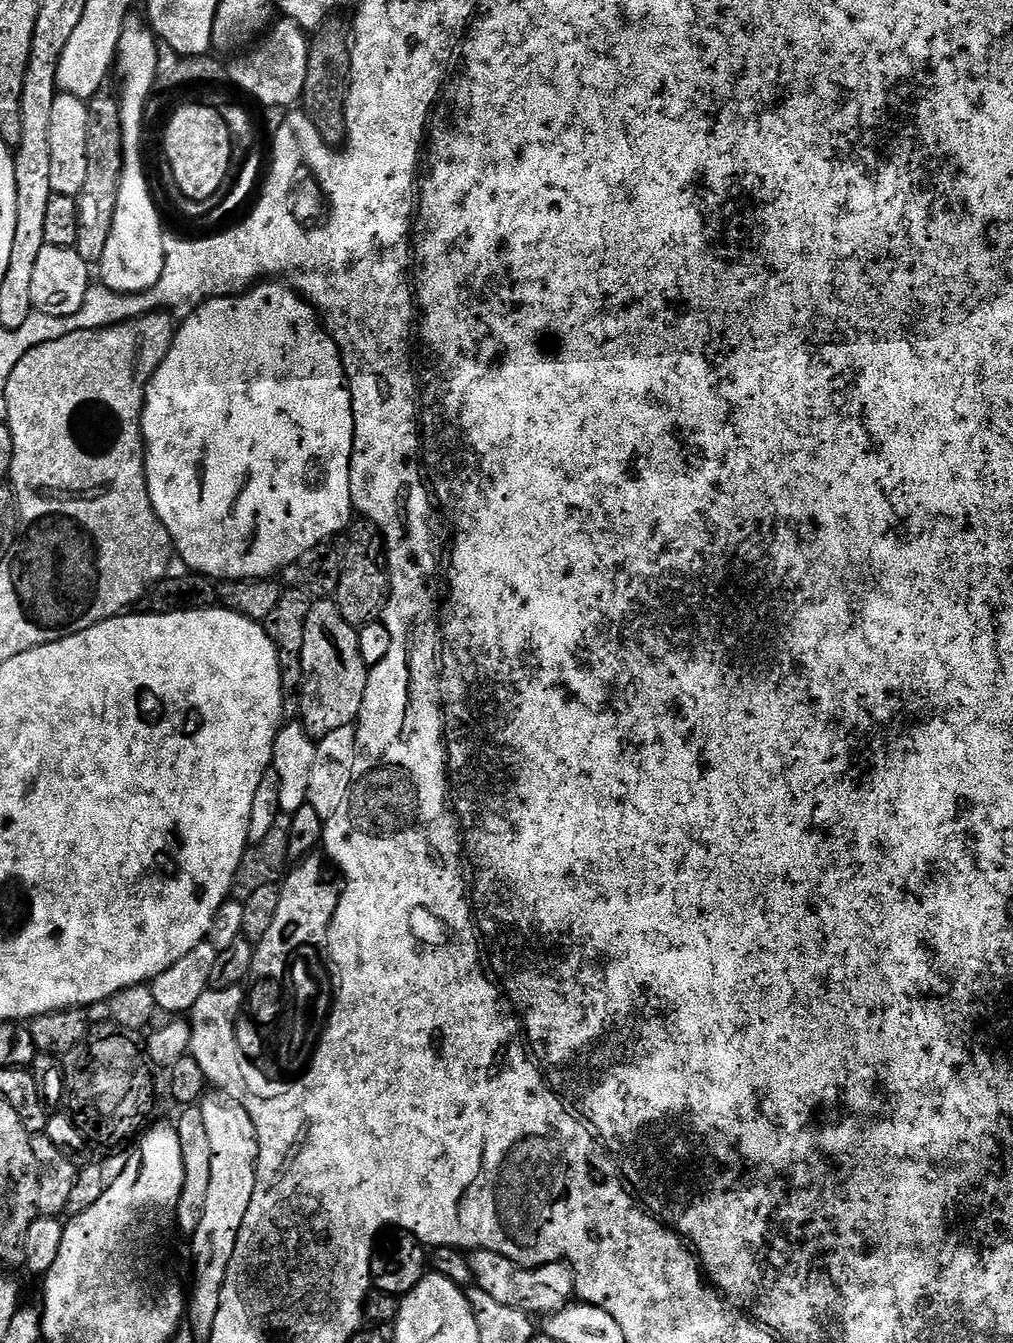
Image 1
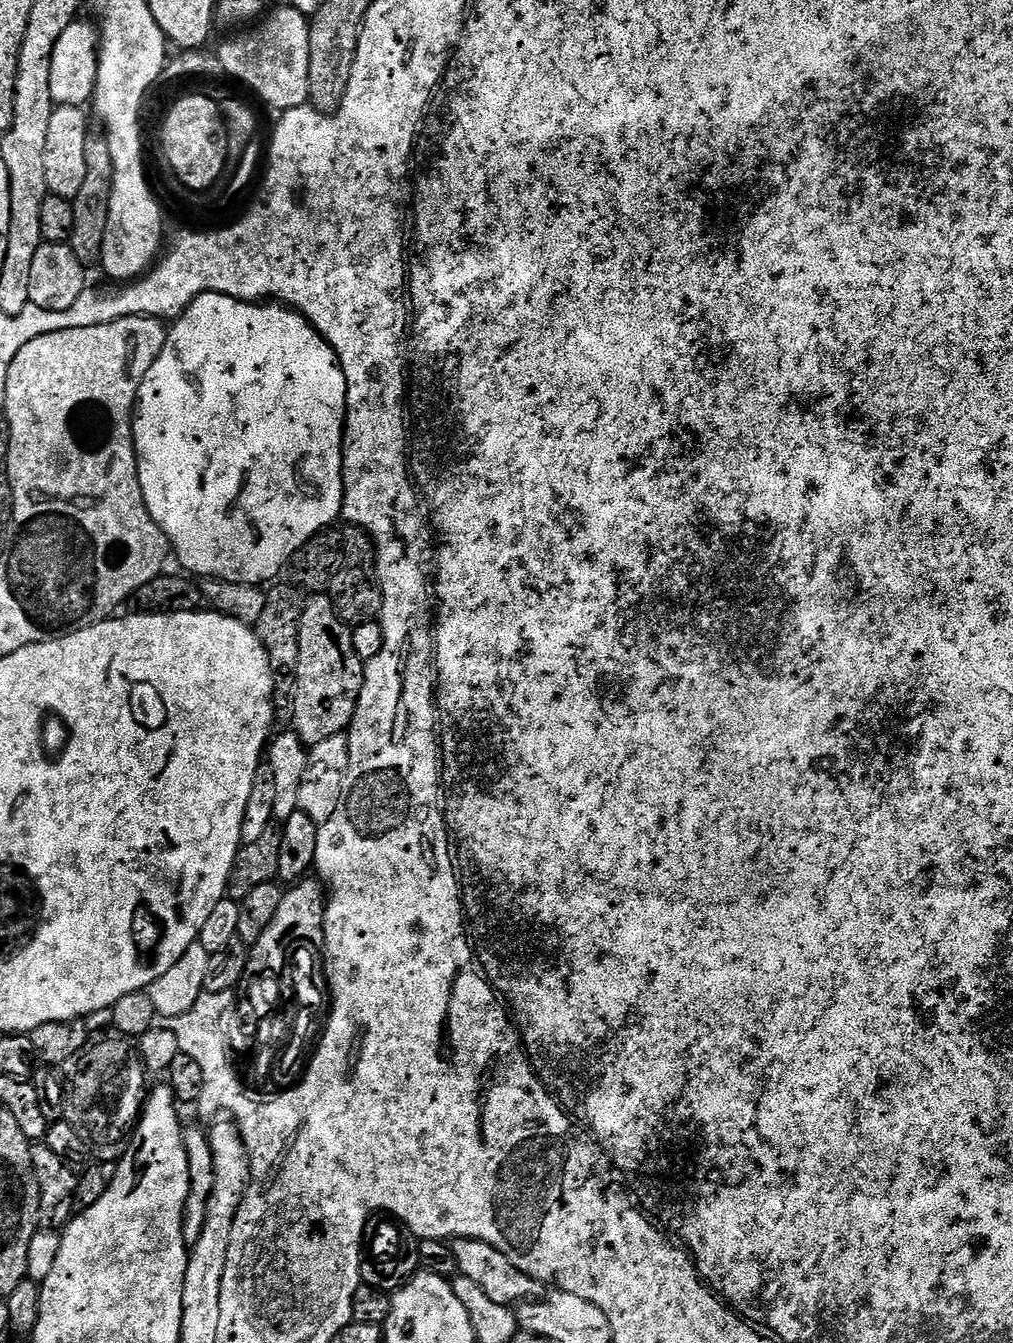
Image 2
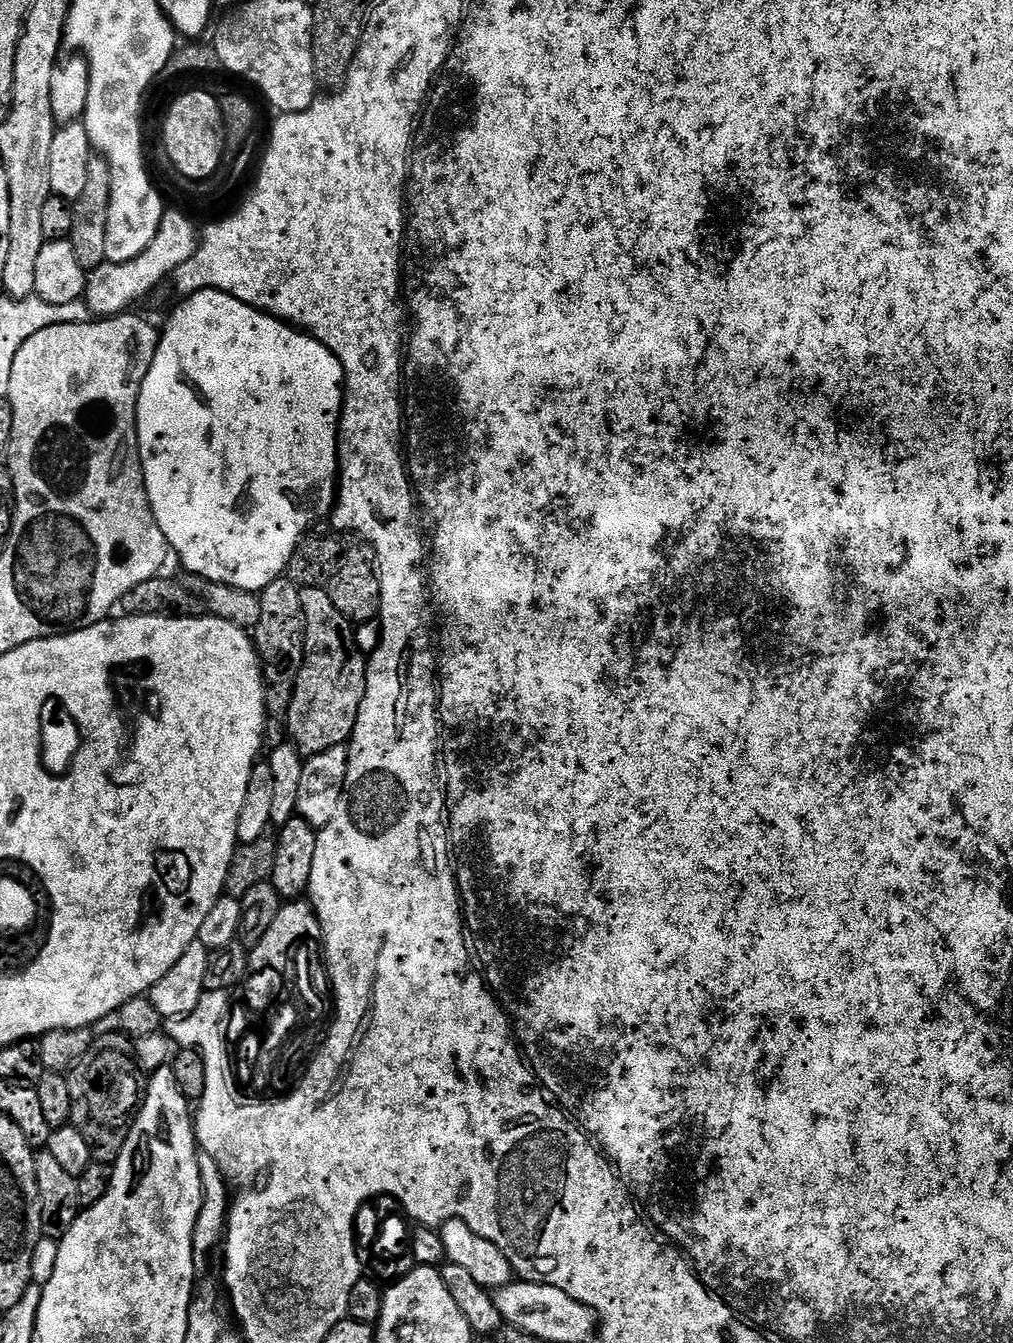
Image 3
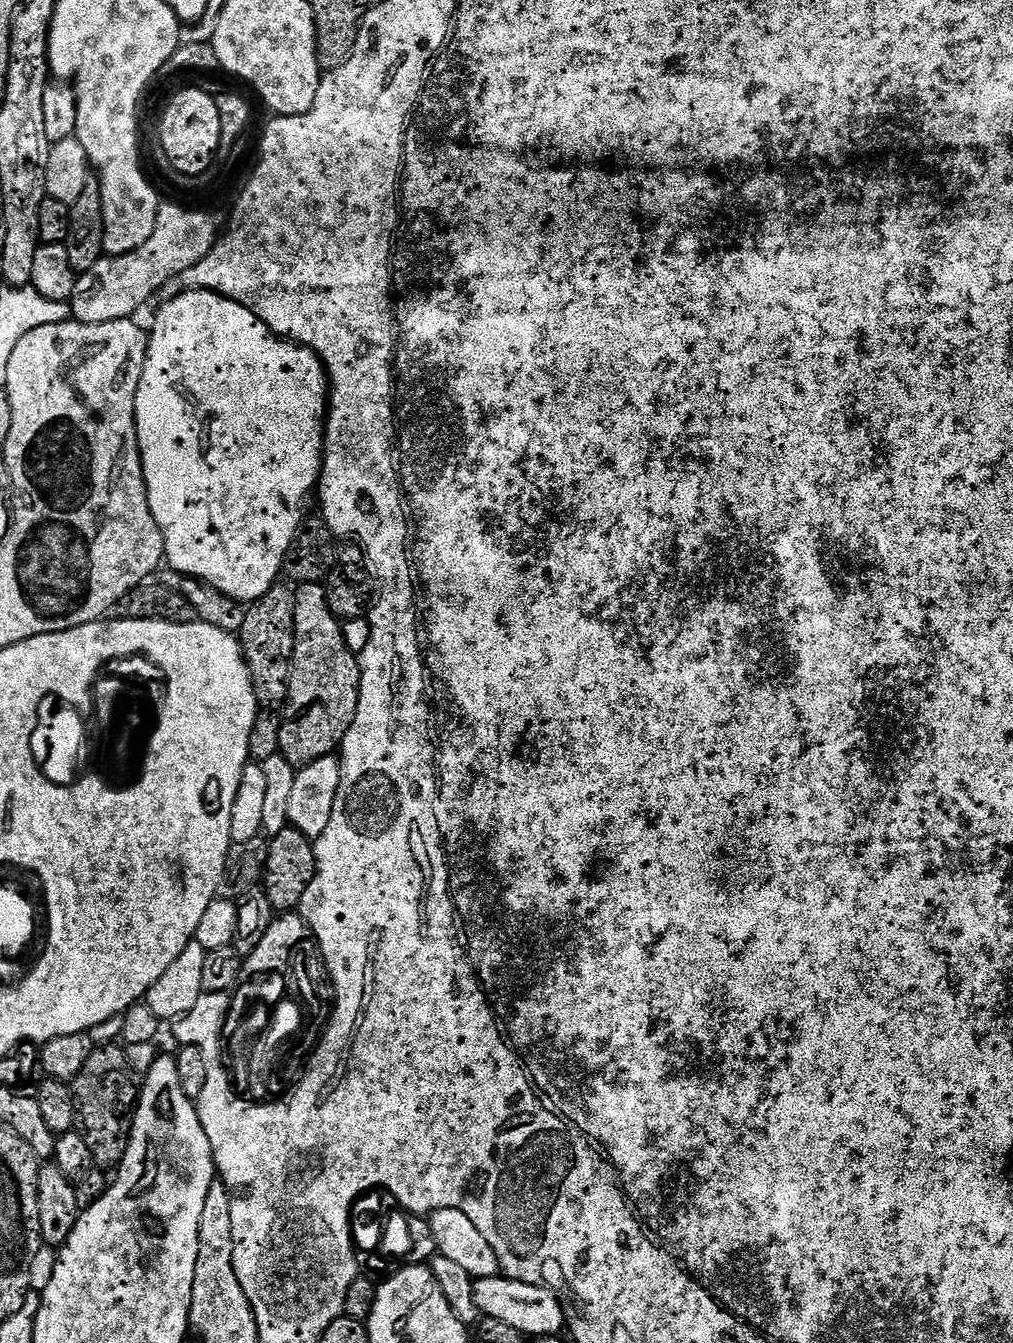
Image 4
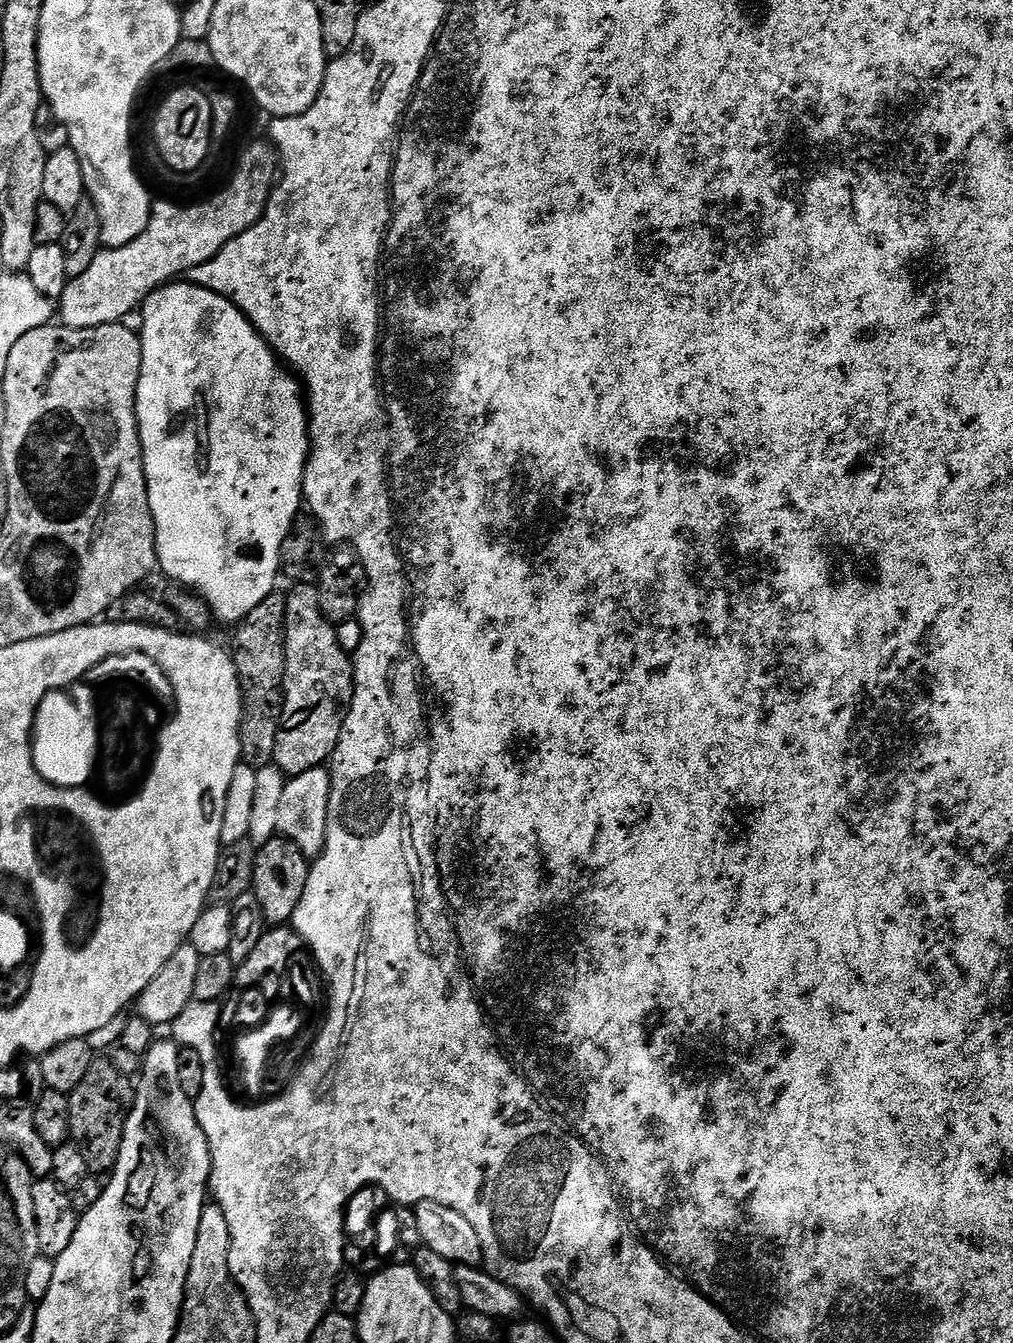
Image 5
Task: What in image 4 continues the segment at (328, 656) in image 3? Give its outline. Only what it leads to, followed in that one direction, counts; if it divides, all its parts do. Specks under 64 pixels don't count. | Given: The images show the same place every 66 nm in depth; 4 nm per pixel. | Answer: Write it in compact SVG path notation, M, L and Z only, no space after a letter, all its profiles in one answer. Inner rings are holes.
M301 584L295 589L294 630L296 644L292 647L292 669L288 679L288 703L284 706L280 726L279 755L291 768L297 770L318 762L323 756L331 756L340 747L346 730L354 722L360 693L360 661L343 640L341 621L330 610L324 584Z

